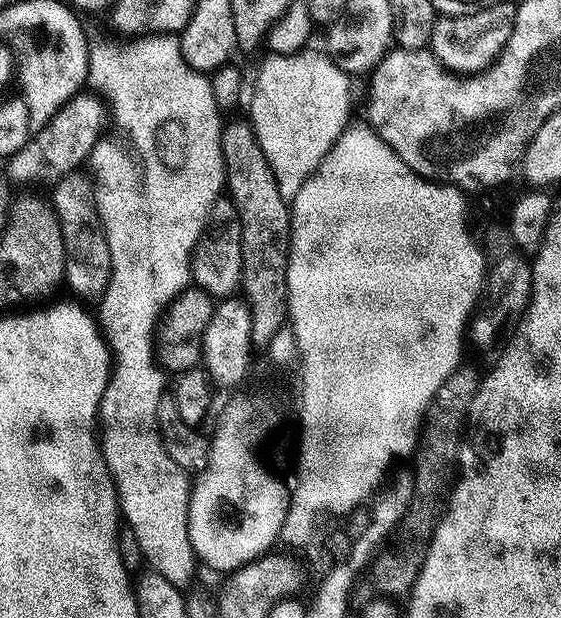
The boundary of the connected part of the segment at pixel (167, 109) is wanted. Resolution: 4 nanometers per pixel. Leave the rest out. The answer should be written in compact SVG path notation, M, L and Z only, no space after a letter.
M160 33L157 35L140 35L138 37L127 37L121 42L124 43L103 43L100 47L92 46L87 57L87 77L92 87L105 100L109 108L109 130L97 142L91 151L89 160L90 174L93 176L93 186L95 188L95 208L99 214L99 220L103 222L103 232L109 245L109 257L111 258L111 279L107 283L101 298L98 300L99 315L97 323L101 328L101 334L107 341L110 358L113 366L109 371L107 388L103 394L103 399L99 402L99 419L101 420L101 450L103 459L107 463L107 468L111 474L111 480L115 482L115 491L119 494L119 509L126 526L131 528L131 532L137 537L137 545L141 549L146 566L152 571L161 573L165 581L169 581L174 587L186 588L186 583L195 575L195 565L197 558L194 553L193 545L189 539L189 501L192 487L192 480L188 472L182 471L167 454L166 447L156 445L157 435L151 430L156 430L157 420L161 415L159 402L163 399L163 378L164 372L157 366L155 349L153 346L153 336L157 330L157 324L164 311L178 295L187 290L192 282L191 278L191 255L195 252L195 246L199 244L199 238L203 235L203 230L207 227L207 218L211 212L211 207L221 198L225 191L225 164L223 161L223 150L221 149L221 137L225 119L222 119L221 108L213 97L211 80L204 72L194 71L185 61L185 57L179 48L179 40L174 34Z

